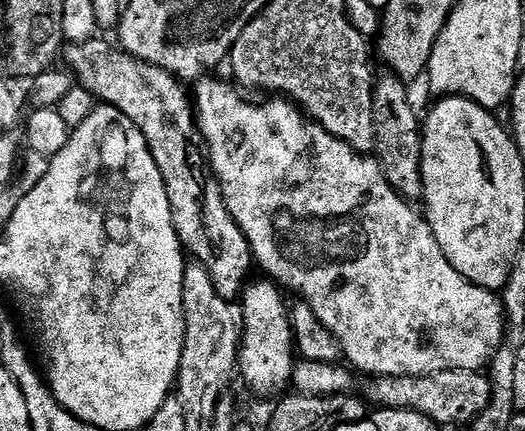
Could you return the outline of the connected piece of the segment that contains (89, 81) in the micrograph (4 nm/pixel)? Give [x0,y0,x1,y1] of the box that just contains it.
[62,39,256,302]

